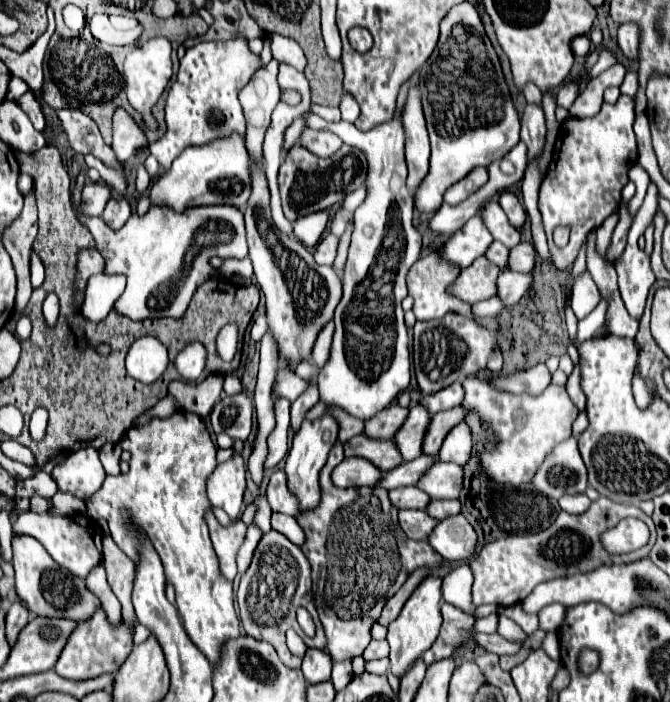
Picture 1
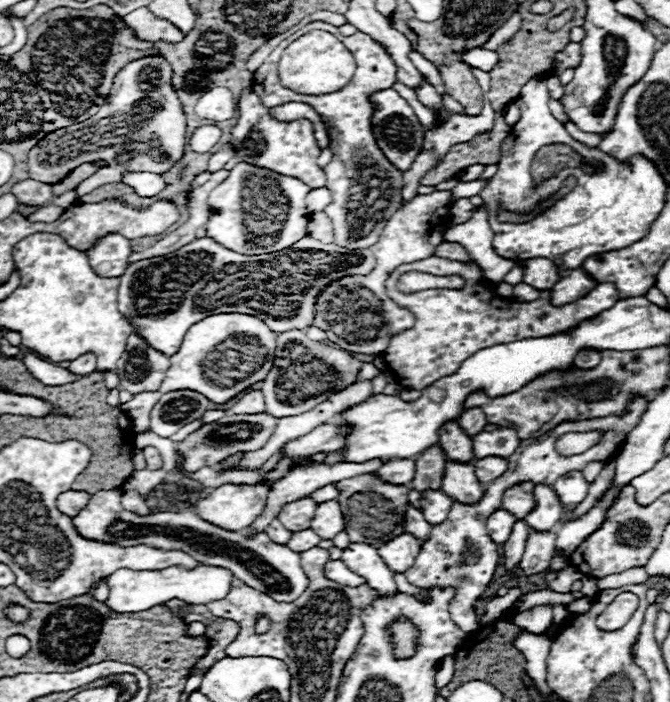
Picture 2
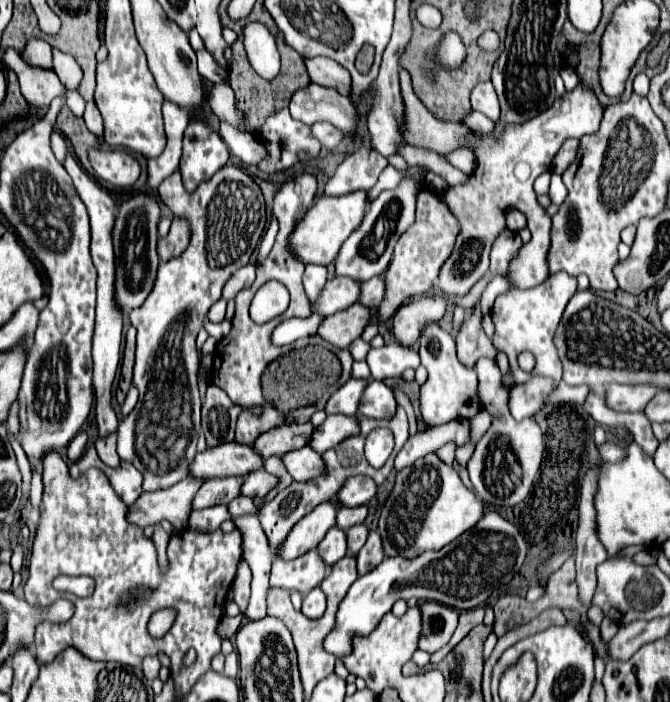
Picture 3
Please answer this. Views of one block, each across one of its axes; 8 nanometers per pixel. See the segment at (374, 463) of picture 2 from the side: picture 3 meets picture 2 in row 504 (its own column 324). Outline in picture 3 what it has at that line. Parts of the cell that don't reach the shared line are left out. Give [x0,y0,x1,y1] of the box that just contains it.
[304,264,326,298]

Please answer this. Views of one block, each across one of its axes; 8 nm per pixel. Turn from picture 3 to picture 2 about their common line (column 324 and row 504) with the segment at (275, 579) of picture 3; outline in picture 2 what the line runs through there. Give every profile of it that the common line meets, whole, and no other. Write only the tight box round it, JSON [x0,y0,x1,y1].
[554,472,588,508]

